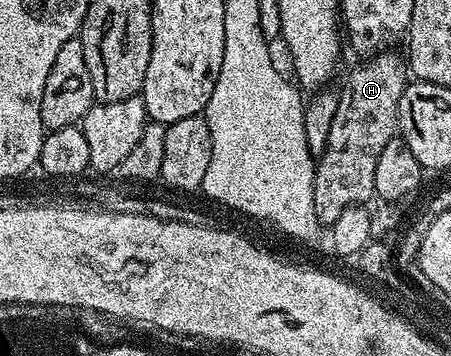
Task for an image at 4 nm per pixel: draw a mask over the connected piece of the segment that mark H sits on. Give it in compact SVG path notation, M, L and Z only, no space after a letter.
M381 51L375 57L367 59L366 64L354 69L347 78L342 90L339 91L339 104L330 134L328 135L327 148L317 159L314 182L315 214L321 225L330 226L338 220L348 207L365 205L375 197L374 179L375 169L378 166L378 157L383 148L394 137L397 137L400 120L400 102L402 92L408 83L408 69L405 59L400 55L392 54L393 51Z

